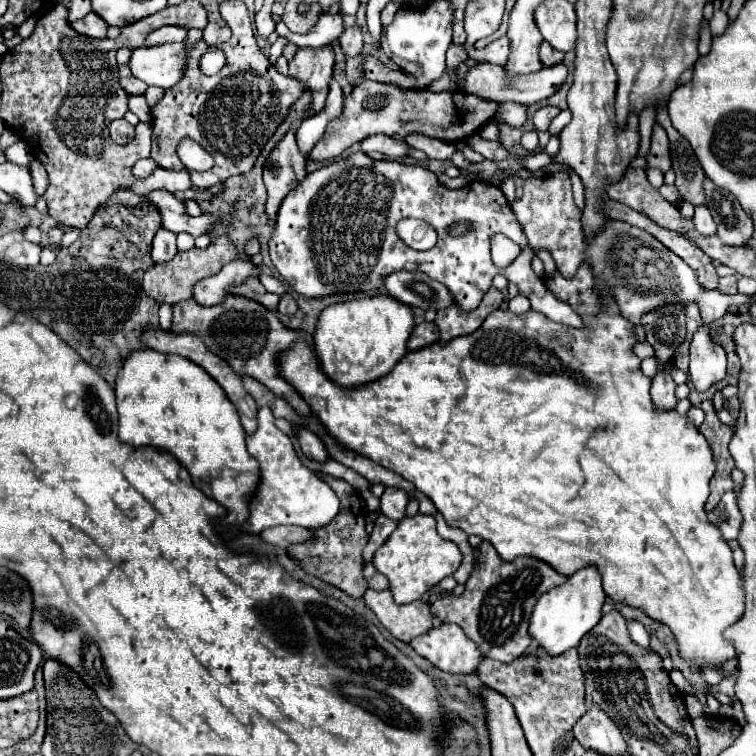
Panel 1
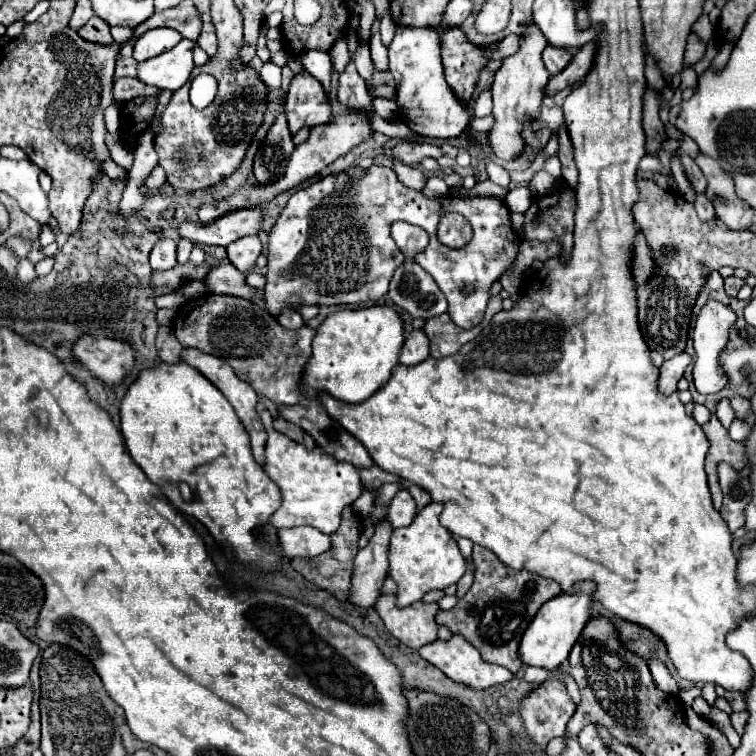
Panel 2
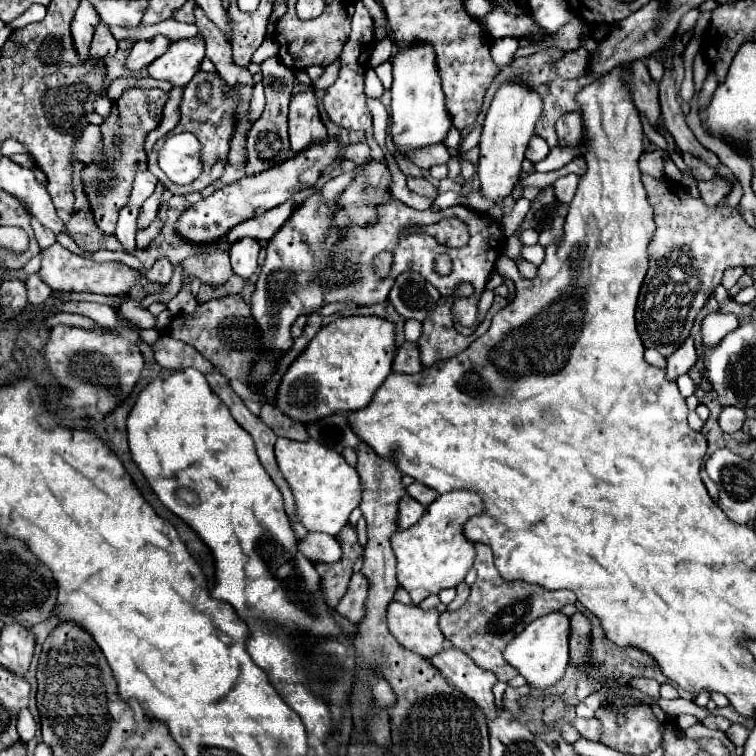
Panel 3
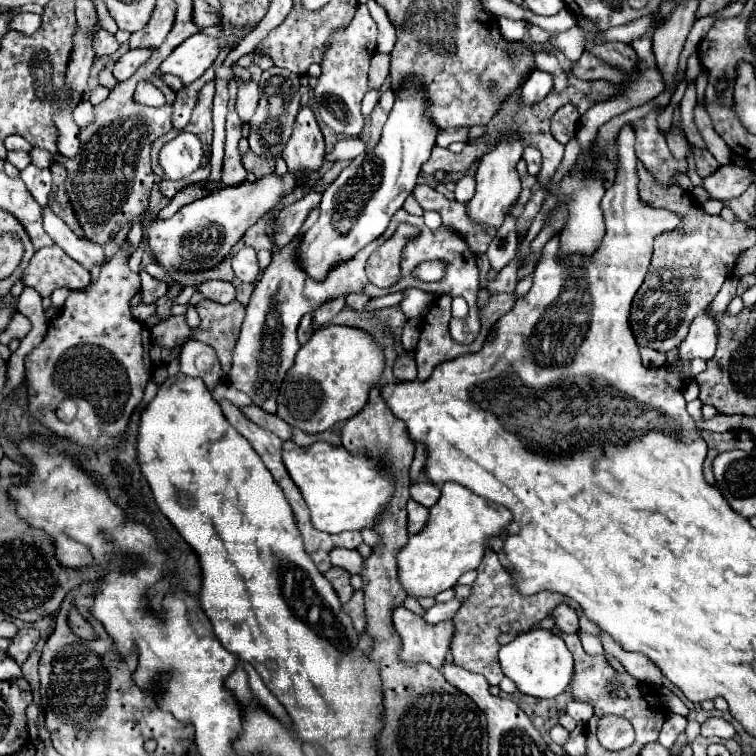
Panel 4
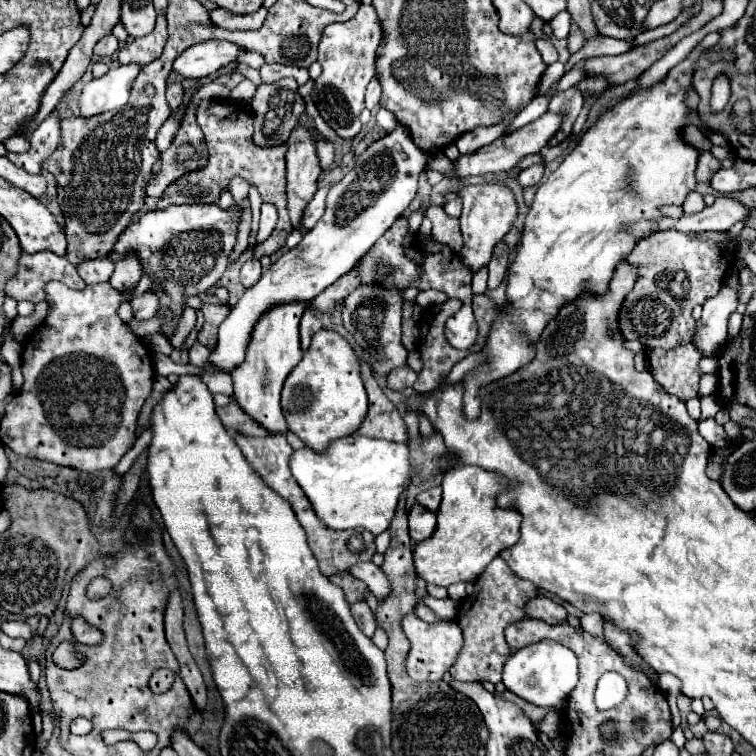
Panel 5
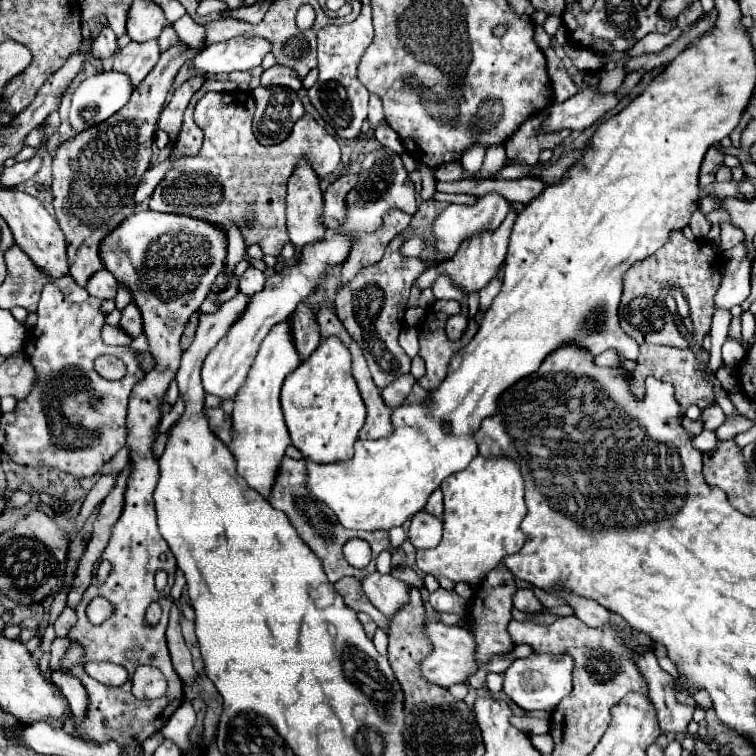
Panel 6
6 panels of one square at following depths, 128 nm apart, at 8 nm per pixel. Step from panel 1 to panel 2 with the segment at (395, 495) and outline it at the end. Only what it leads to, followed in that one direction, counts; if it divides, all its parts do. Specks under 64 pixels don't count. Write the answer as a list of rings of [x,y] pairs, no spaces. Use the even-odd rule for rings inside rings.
[[[398,490],[396,496],[392,498],[390,506],[388,506],[388,512],[386,512],[386,520],[394,526],[394,528],[400,528],[400,526],[408,526],[416,516],[416,502],[414,498],[408,494],[408,490]]]

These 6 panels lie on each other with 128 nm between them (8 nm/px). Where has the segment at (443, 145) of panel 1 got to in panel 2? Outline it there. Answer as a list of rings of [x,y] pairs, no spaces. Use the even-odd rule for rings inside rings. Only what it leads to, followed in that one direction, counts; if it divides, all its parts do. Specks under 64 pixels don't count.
[[[376,114],[376,118],[372,118],[372,128],[376,128],[376,132],[382,132],[396,140],[422,140],[422,136],[416,136],[416,132],[412,132],[406,124],[388,122],[388,120],[380,118],[378,114]]]

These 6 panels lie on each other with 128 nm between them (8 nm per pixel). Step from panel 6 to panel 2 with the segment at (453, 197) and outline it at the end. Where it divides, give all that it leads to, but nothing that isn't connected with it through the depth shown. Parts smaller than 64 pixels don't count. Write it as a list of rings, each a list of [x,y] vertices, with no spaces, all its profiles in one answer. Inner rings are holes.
[[[528,22],[524,26],[524,32],[520,34],[520,48],[516,54],[502,60],[502,66],[498,68],[492,84],[492,98],[494,98],[494,126],[490,130],[490,146],[496,156],[504,160],[514,160],[524,150],[524,140],[520,136],[524,120],[530,116],[536,120],[540,116],[540,104],[542,104],[542,88],[548,82],[550,74],[544,68],[542,62],[542,50],[548,46],[544,40],[544,34],[536,28],[534,22]]]

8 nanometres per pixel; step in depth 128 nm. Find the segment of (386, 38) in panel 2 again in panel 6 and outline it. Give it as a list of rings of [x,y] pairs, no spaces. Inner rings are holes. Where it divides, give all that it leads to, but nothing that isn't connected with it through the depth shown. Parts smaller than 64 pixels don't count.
[[[370,94],[370,112],[368,112],[368,120],[372,124],[372,128],[376,128],[382,120],[384,120],[384,114],[382,114],[382,102],[376,94]]]

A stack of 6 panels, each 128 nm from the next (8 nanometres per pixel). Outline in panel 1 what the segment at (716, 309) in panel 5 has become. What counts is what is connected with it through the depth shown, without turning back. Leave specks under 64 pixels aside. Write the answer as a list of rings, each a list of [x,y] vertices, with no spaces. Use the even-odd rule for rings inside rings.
[[[656,374],[656,378],[652,380],[652,404],[656,410],[674,410],[676,406],[676,396],[674,396],[674,380],[666,374]]]

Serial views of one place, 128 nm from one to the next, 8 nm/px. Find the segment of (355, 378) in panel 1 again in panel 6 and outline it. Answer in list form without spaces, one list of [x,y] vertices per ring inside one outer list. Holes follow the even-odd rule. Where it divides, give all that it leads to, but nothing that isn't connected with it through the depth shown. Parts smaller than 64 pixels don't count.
[[[328,336],[308,360],[288,374],[280,402],[292,444],[302,450],[304,460],[326,464],[352,456],[352,446],[366,420],[366,408],[364,400],[360,400],[356,380],[352,380],[350,352],[340,340]]]

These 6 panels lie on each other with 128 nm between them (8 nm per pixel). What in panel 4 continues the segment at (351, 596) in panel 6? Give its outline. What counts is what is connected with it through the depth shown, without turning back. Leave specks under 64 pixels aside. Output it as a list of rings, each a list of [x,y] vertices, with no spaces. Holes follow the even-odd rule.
[[[330,568],[328,572],[326,572],[326,578],[330,580],[330,584],[332,584],[332,588],[336,590],[336,594],[338,594],[338,598],[340,598],[340,602],[342,604],[346,604],[348,600],[350,600],[350,596],[352,596],[352,592],[354,592],[354,588],[350,586],[350,572],[346,572],[346,570],[342,570],[342,568]]]

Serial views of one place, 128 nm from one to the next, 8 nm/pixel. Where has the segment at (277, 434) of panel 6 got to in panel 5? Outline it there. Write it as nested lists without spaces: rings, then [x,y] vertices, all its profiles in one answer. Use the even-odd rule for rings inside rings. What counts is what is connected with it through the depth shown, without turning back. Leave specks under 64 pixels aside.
[[[280,304],[280,308],[268,308],[268,312],[260,316],[260,320],[256,322],[256,328],[252,330],[252,340],[248,342],[244,364],[240,364],[240,368],[234,368],[230,372],[234,380],[236,402],[242,406],[244,412],[248,412],[256,422],[260,422],[270,432],[282,434],[288,430],[280,410],[280,390],[286,376],[302,358],[298,324],[306,308],[308,304]]]

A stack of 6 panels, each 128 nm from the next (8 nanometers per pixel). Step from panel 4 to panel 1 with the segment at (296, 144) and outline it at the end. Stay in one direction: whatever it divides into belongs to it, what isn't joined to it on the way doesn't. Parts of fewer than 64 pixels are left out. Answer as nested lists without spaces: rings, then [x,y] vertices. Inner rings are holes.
[[[332,44],[322,46],[322,48],[300,48],[288,64],[290,64],[288,74],[298,78],[304,84],[304,88],[314,94],[306,116],[320,112],[324,108],[332,72],[334,72]]]

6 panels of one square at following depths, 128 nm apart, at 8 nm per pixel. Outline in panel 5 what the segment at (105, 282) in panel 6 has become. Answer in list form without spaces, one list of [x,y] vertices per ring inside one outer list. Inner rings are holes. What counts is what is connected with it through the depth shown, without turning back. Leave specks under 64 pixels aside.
[[[104,258],[104,260],[84,260],[84,264],[76,266],[78,274],[84,278],[86,284],[96,284],[96,282],[104,282],[110,278],[114,264]]]

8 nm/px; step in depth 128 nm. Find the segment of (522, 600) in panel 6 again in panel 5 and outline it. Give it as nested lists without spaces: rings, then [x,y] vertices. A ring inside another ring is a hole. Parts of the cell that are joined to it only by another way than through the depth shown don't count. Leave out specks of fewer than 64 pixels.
[[[544,596],[532,598],[528,602],[528,616],[540,618],[546,624],[566,624],[568,622],[568,618],[566,618],[568,614],[566,614],[564,606],[560,606],[558,602],[554,602],[550,598],[544,598]]]

